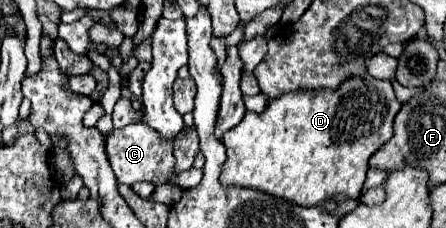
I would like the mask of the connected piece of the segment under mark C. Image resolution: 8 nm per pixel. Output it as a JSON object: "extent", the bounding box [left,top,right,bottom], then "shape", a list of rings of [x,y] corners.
{"extent":[104,122,174,184],"shape":[[[142,122],[130,124],[122,130],[112,130],[110,134],[104,134],[104,146],[108,154],[108,162],[118,176],[120,182],[124,184],[136,184],[142,180],[148,180],[152,184],[168,184],[170,176],[174,174],[174,138],[172,140],[160,140],[158,132],[152,132]]]}

